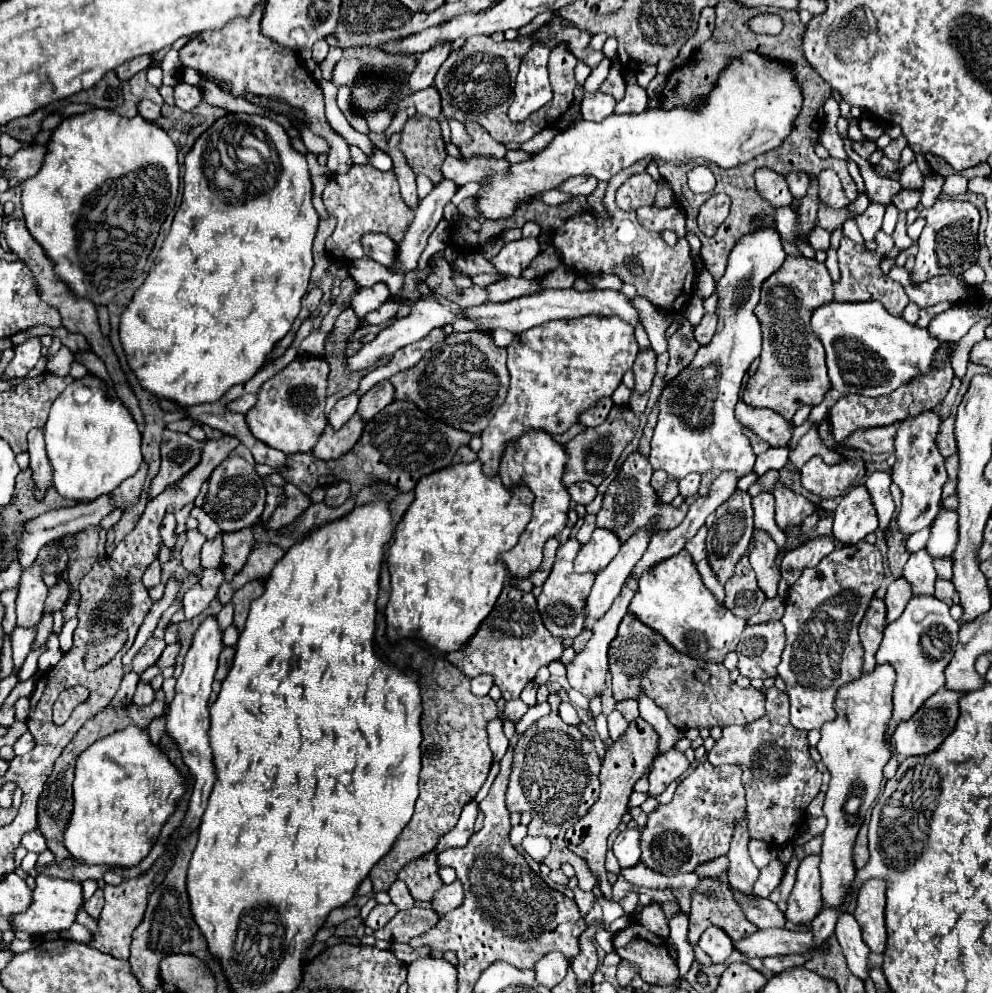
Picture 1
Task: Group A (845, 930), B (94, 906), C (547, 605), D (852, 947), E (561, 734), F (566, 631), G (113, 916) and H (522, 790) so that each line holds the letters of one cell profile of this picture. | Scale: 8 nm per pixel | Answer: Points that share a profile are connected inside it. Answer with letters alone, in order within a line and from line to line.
A D
B
C F
E H
G

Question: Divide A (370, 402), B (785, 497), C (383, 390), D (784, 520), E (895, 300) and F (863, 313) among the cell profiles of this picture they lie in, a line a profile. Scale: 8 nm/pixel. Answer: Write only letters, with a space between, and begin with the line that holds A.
A C
B D
E
F

